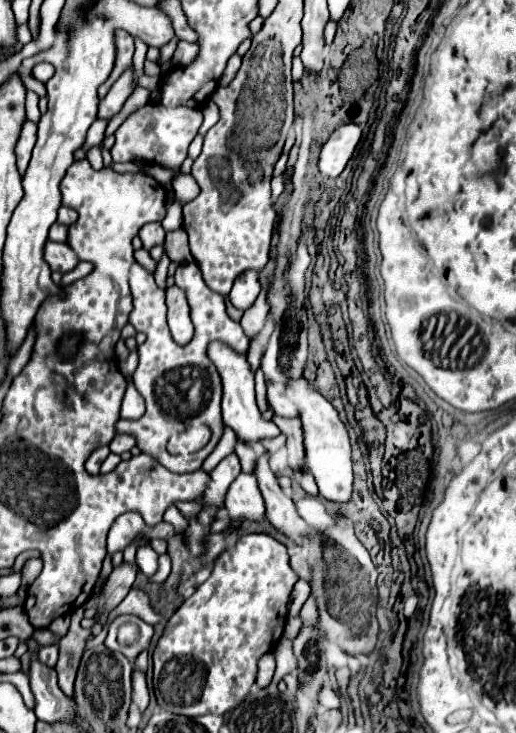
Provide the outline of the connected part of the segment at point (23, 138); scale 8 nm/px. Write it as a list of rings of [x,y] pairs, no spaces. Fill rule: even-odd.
[[[26,121],[24,127],[22,127],[18,145],[16,145],[16,157],[18,157],[20,175],[26,173],[26,167],[28,167],[28,161],[30,161],[30,153],[34,149],[34,143],[36,143],[36,123]]]

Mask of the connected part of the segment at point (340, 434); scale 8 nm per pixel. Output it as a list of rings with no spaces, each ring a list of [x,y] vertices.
[[[288,379],[286,391],[292,403],[298,409],[302,429],[304,429],[304,451],[306,451],[306,467],[314,475],[318,491],[322,497],[330,501],[350,501],[352,495],[352,451],[350,439],[344,423],[338,417],[338,411],[332,407],[328,399],[324,399],[316,389],[310,387],[308,379]]]

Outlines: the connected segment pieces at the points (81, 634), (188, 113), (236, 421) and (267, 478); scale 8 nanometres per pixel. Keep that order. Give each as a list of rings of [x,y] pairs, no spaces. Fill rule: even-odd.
[[[70,627],[68,633],[58,641],[58,663],[56,663],[56,673],[58,673],[58,683],[64,693],[72,697],[74,693],[74,679],[76,679],[76,669],[80,663],[80,657],[84,653],[84,645],[90,637],[88,629],[80,627]]]
[[[156,107],[156,111],[132,113],[122,123],[122,127],[114,133],[116,135],[116,143],[110,149],[112,161],[126,163],[126,161],[132,161],[134,157],[140,157],[142,161],[148,161],[148,163],[154,163],[154,165],[178,169],[182,165],[182,161],[186,159],[188,145],[196,137],[200,125],[202,125],[202,111],[200,109]],[[116,151],[118,151],[120,159],[116,159]]]
[[[212,341],[206,353],[208,353],[208,359],[216,365],[220,379],[222,379],[222,419],[224,423],[232,427],[242,441],[252,443],[252,445],[264,437],[280,435],[280,429],[272,421],[264,421],[258,411],[256,397],[254,397],[254,373],[250,369],[246,353],[236,353],[230,345],[224,345],[222,341]]]
[[[268,451],[258,455],[256,473],[254,473],[254,477],[258,479],[258,489],[264,499],[266,519],[290,539],[300,539],[304,535],[310,535],[312,527],[296,513],[292,499],[282,493],[276,475],[268,467],[268,457],[270,457]]]

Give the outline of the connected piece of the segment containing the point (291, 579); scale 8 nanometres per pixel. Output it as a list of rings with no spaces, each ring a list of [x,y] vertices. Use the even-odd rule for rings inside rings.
[[[266,533],[240,535],[236,545],[220,553],[210,577],[200,583],[176,613],[168,619],[164,633],[154,649],[154,695],[158,705],[176,715],[198,717],[206,713],[224,715],[242,701],[256,681],[256,663],[282,637],[286,605],[298,575],[290,567],[286,547]]]

